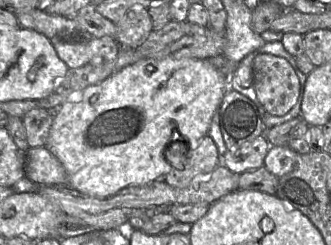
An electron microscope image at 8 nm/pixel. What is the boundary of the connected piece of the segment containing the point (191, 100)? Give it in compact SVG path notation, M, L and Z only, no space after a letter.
M166 57L163 59L142 59L133 65L129 65L117 73L106 78L102 82L90 85L78 92L75 96L69 97L54 112L54 120L50 128L46 147L61 162L68 174L68 183L71 188L83 194L106 198L112 196L122 189L128 187L142 186L155 180L162 179L172 168L170 162L165 157L165 152L170 146L168 154L181 153L182 148L195 146L205 135L208 134L211 120L215 112L219 109L226 94L226 69L220 71L210 64L206 59Z

